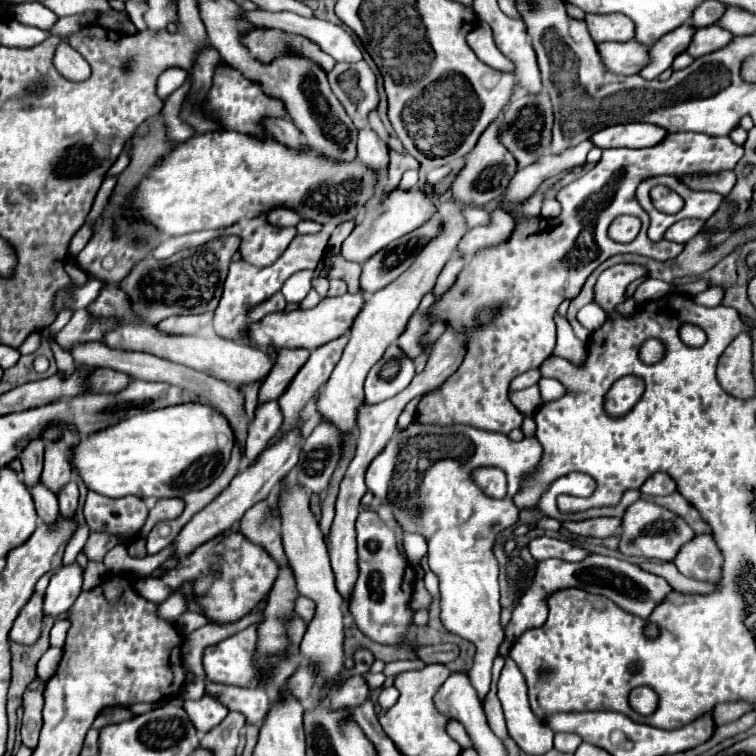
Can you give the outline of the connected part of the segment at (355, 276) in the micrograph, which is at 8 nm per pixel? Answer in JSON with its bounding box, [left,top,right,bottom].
[323,257,362,293]

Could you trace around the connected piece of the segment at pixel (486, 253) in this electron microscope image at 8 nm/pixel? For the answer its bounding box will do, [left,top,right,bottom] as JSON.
[414,131,744,435]

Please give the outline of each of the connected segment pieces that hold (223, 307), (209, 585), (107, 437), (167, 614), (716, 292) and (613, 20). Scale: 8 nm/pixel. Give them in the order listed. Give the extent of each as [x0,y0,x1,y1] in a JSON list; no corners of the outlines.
[[214,231,328,345],[194,535,278,623],[74,401,234,499],[158,591,188,623],[692,287,722,307],[586,13,634,43]]

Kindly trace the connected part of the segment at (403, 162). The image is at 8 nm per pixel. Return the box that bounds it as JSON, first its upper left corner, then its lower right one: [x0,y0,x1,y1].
[384,150,419,195]

